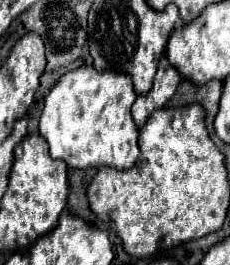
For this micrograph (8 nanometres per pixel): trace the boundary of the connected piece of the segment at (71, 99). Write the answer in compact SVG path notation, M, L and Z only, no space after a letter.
M93 66L63 74L47 94L39 118L39 134L47 140L51 158L59 158L71 168L131 168L139 156L139 128L131 118L135 98L137 94L127 74L99 72Z

